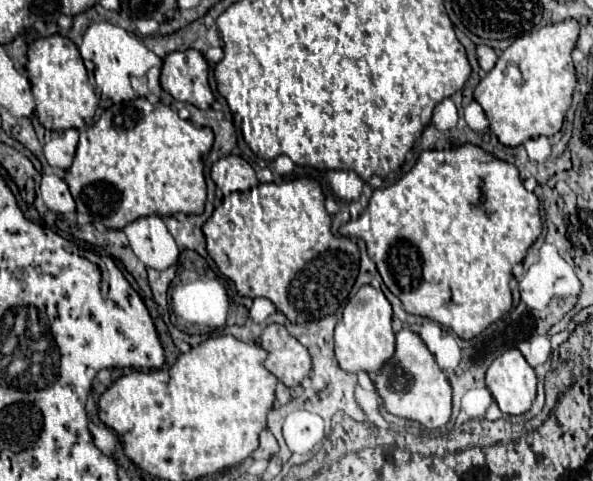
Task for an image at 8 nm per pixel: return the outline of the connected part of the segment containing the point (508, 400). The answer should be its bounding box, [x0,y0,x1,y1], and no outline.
[487,348,537,416]

